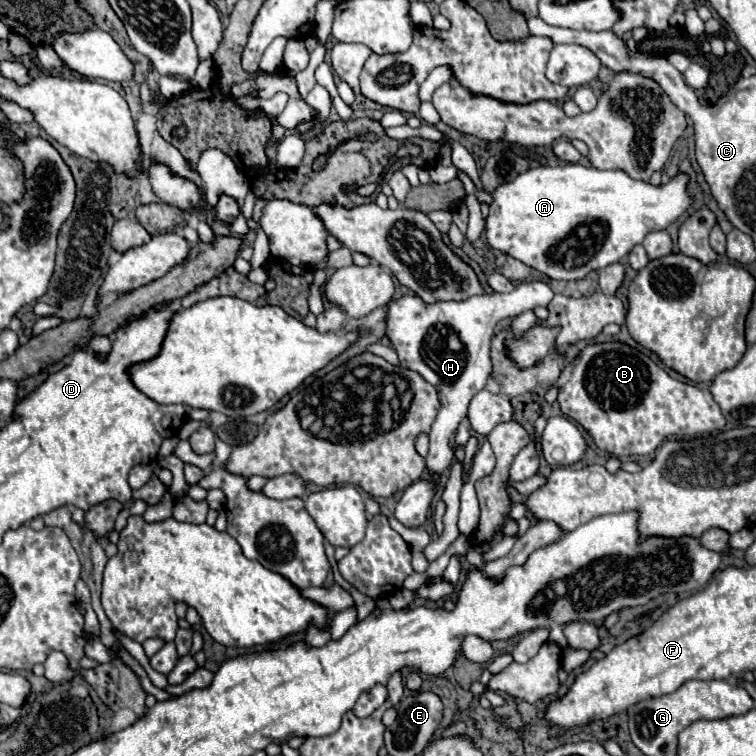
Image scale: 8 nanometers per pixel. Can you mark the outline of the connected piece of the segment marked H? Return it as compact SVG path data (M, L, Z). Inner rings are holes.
M544 281L518 283L510 293L478 295L466 301L438 301L434 305L424 303L416 295L406 295L388 303L388 339L392 341L402 367L420 373L430 385L438 389L440 411L430 431L430 451L426 455L426 467L432 475L444 473L454 451L450 437L466 417L468 403L484 389L490 377L490 339L498 321L516 317L534 307L548 307L554 293Z

